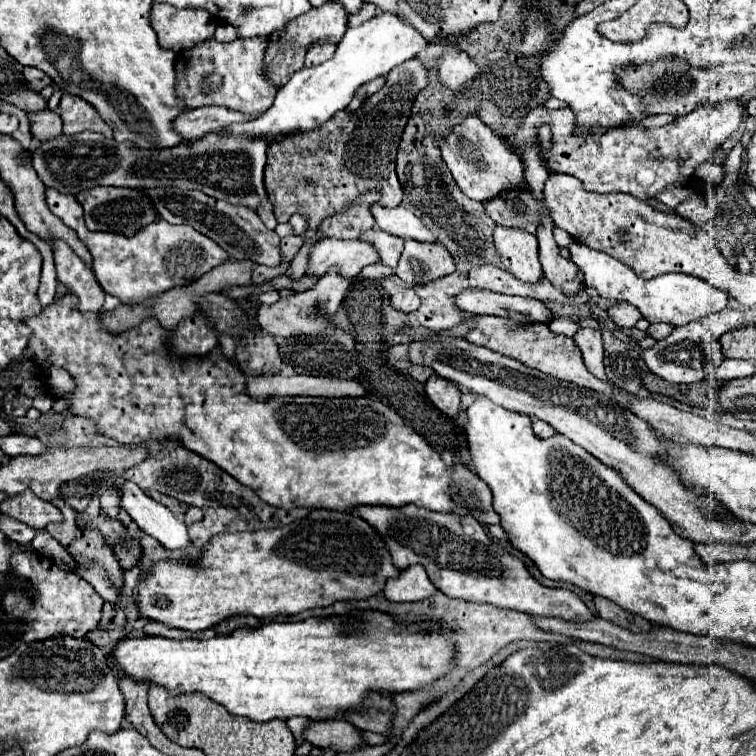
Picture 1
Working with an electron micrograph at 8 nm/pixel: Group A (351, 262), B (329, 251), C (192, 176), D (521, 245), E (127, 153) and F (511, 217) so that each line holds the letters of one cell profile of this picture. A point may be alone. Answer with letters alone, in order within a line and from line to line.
A B
C E
D
F

